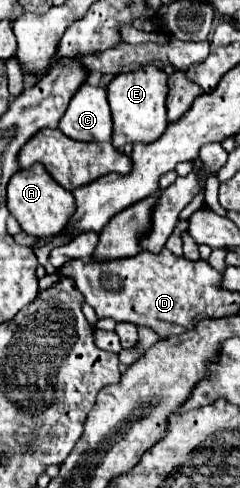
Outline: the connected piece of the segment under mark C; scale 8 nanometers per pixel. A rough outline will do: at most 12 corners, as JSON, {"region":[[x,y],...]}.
{"region":[[84,83],[60,119],[74,141],[110,141],[106,91]]}

